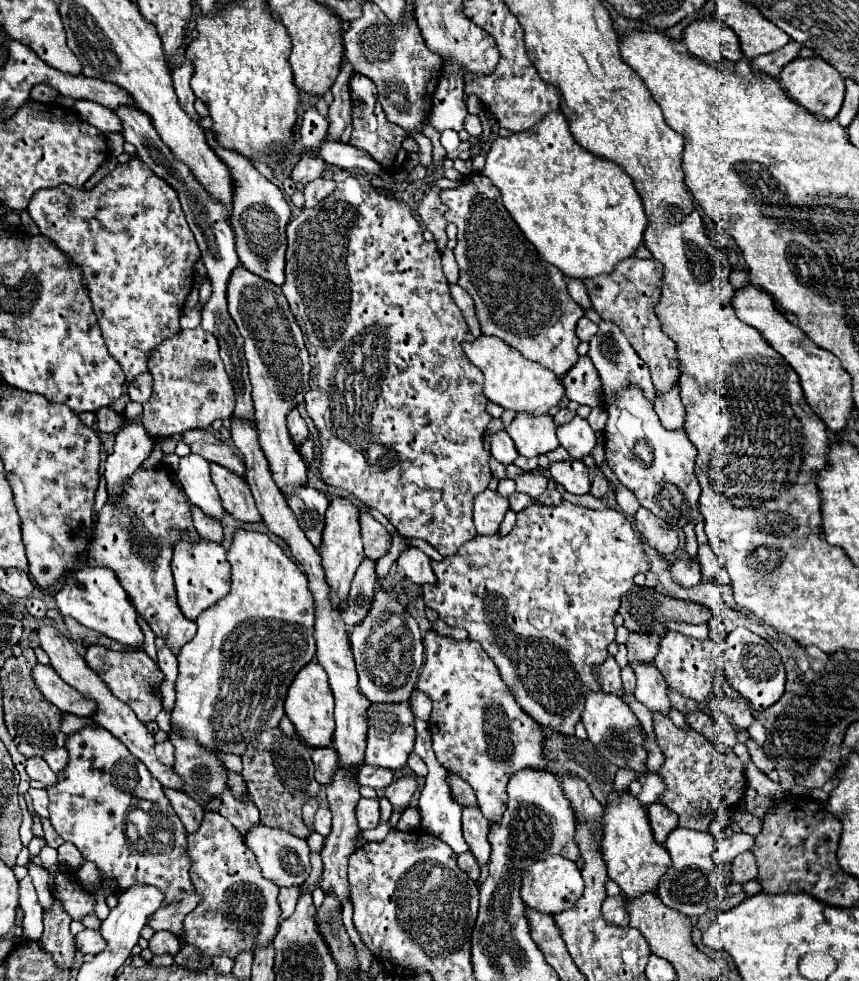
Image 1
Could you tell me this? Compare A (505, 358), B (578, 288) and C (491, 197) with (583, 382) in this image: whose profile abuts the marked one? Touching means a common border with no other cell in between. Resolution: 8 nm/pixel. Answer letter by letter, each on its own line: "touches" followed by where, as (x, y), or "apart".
A: touches (562, 385)
B: apart
C: touches (570, 368)

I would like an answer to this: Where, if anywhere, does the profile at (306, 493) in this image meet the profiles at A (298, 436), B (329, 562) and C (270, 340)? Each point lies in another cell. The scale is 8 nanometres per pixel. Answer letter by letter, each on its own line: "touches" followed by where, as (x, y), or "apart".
A: apart
B: touches (324, 524)
C: touches (294, 489)

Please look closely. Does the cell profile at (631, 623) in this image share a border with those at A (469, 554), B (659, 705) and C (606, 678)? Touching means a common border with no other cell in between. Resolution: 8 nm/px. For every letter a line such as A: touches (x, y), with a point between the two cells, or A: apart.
A: touches (621, 599)
B: apart
C: apart

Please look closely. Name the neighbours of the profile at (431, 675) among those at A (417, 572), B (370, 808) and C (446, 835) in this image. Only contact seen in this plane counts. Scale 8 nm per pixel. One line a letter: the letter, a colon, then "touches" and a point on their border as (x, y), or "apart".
A: apart
B: apart
C: touches (433, 749)

